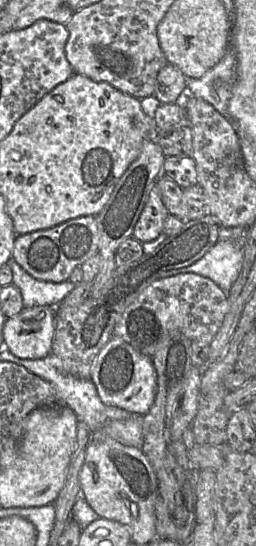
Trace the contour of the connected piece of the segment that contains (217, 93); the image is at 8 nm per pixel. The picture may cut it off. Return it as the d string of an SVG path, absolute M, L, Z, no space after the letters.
M228 47L223 57L199 78L186 78L186 93L175 103L182 104L186 95L201 98L211 104L221 115L229 117L228 102L236 79L236 59Z

